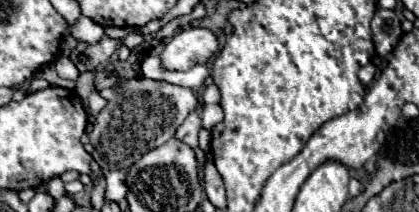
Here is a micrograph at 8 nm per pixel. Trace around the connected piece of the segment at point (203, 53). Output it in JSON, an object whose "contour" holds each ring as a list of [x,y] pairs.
{"contour":[[[187,28],[177,32],[161,50],[163,70],[189,70],[195,64],[205,64],[219,44],[215,34],[207,28]]]}

